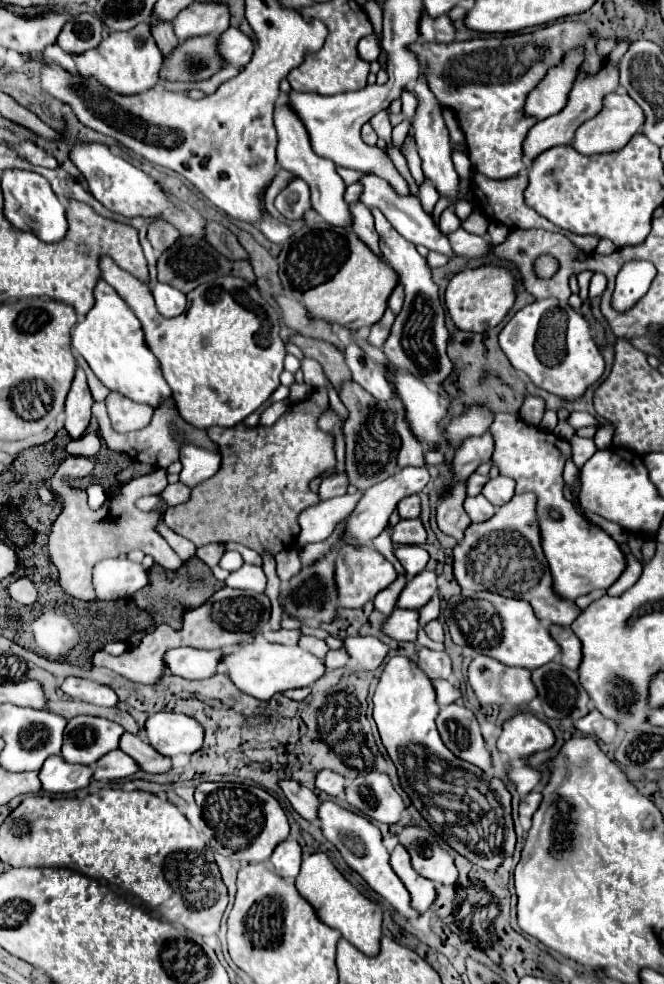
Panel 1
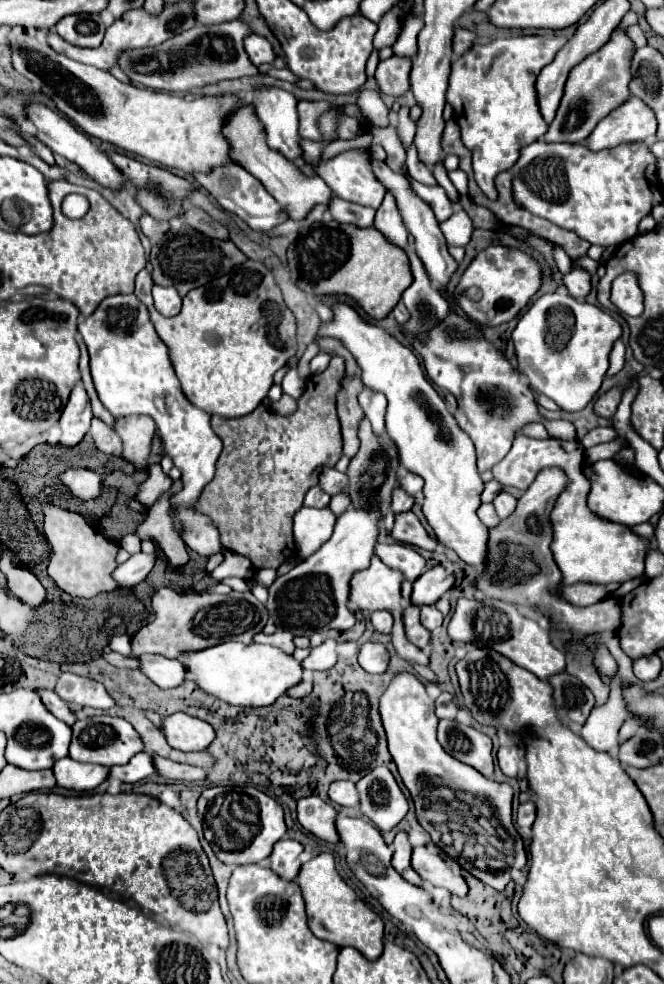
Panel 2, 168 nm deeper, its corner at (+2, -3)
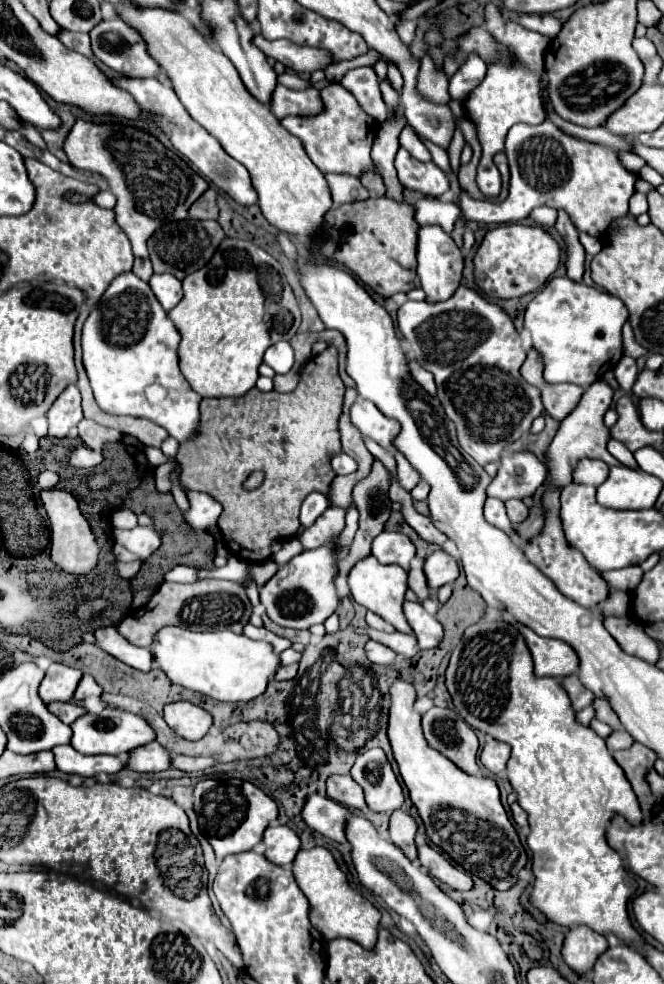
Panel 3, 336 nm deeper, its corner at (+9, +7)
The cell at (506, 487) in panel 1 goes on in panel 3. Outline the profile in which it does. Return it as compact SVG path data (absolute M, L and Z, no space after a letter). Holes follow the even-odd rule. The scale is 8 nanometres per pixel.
M511 499L511 501L505 501L505 507L507 507L507 515L509 515L509 519L511 519L513 525L519 525L529 515L529 509L525 507L523 501Z

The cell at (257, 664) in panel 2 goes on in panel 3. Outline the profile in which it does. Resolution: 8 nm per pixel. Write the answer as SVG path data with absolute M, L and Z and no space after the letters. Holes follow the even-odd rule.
M167 625L157 631L153 645L153 663L177 685L191 691L213 697L217 701L251 701L265 693L267 681L275 675L279 655L273 653L265 641L253 641L233 631L207 631L195 633L175 625Z

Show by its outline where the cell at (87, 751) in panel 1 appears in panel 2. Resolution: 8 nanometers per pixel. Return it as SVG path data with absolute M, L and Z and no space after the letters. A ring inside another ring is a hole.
M100 715L100 717L88 717L80 719L72 725L72 743L70 743L70 757L80 761L80 763L98 763L104 767L112 765L124 765L130 761L132 755L140 753L144 749L140 735L134 731L134 727L120 719L120 717L110 717L110 715Z

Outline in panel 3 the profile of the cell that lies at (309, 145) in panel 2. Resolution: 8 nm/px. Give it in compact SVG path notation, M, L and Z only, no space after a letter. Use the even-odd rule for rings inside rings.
M331 83L321 91L323 109L313 117L285 117L281 125L295 137L303 141L303 147L311 161L317 165L321 173L349 173L361 177L363 171L373 169L371 161L371 145L373 137L379 129L379 123L369 117L357 99L339 83Z

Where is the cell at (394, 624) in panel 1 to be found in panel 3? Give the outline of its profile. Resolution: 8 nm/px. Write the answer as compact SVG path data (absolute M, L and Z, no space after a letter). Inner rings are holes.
M405 601L403 611L405 611L405 617L407 617L413 633L417 635L419 649L433 649L433 647L437 647L441 643L443 625L433 615L429 615L423 609L423 605Z

